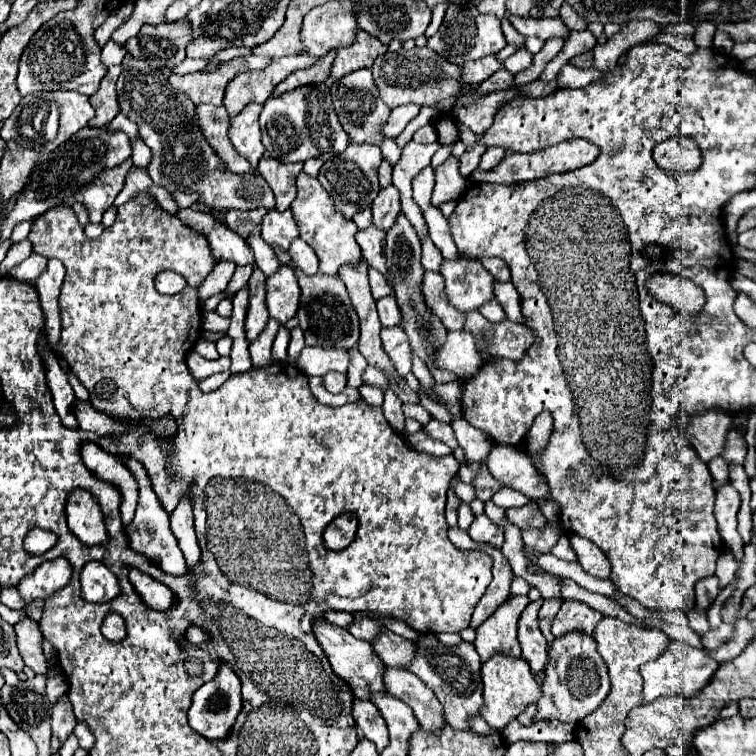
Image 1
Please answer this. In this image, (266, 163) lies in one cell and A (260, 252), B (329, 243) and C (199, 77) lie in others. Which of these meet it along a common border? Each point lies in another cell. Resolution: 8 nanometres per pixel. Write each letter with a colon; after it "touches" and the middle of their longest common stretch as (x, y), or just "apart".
A: apart
B: touches (295, 189)
C: apart

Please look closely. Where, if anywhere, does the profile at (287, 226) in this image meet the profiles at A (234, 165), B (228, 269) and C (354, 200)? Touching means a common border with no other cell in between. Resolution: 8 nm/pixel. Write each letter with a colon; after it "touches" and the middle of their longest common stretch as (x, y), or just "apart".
A: apart
B: apart
C: apart

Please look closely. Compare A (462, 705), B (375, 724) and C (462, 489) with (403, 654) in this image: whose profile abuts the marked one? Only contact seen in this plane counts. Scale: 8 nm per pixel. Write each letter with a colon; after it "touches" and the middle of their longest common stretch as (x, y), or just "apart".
A: touches (413, 655)
B: apart
C: apart

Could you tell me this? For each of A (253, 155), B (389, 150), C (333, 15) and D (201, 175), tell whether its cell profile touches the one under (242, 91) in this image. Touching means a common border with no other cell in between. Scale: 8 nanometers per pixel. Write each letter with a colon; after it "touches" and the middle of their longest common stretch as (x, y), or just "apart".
A: touches (245, 107)
B: apart
C: touches (310, 54)
D: apart

